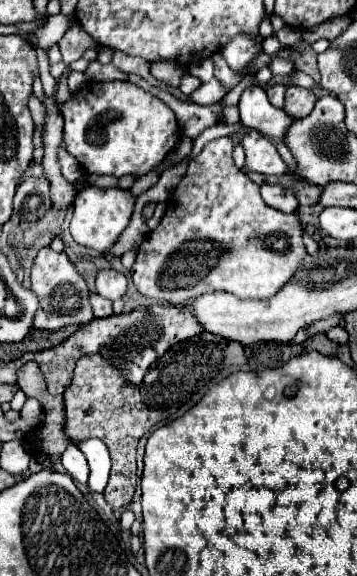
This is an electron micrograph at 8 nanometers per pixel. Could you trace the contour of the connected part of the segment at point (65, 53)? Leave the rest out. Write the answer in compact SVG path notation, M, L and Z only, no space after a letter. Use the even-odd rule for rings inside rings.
M72 23L72 27L68 29L68 33L60 41L62 61L66 65L78 61L84 55L84 51L90 47L90 43L92 43L92 39L82 31L82 27L78 23Z

